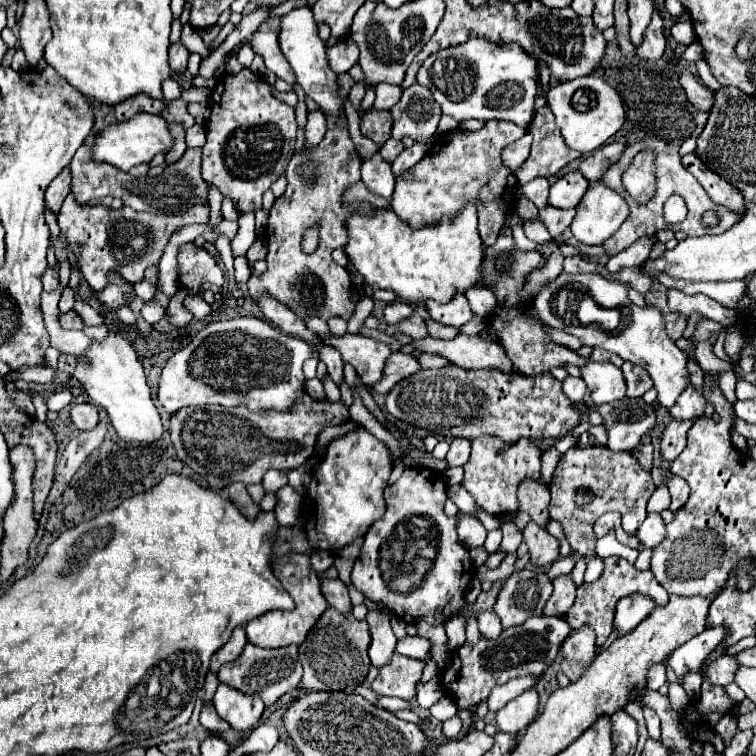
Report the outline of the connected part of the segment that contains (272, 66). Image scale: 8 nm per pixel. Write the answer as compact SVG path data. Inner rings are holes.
M271 15L259 25L259 29L251 37L251 49L255 49L255 53L263 57L269 71L293 85L295 75L291 71L291 65L287 63L287 59L283 59L283 53L279 51L279 19L279 15Z

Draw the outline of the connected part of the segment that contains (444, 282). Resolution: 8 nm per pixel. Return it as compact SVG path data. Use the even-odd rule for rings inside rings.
M475 205L463 207L457 215L443 217L435 227L423 227L423 229L411 229L405 221L401 221L393 209L379 209L375 215L359 215L353 213L347 219L349 229L349 243L345 245L347 255L353 259L355 269L365 277L365 281L371 287L389 289L399 299L411 301L413 299L435 299L439 303L449 303L453 295L459 291L467 291L479 281L479 275L483 273L483 241L477 231L477 209Z

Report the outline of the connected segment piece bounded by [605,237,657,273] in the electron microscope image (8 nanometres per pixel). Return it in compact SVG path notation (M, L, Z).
M655 237L639 239L639 241L635 241L631 247L627 247L627 249L623 249L621 253L609 257L609 261L607 261L607 265L605 265L607 271L609 271L609 273L619 273L619 271L625 269L625 267L639 267L643 261L647 261L649 251L651 251L651 247L653 247L655 241L657 241Z

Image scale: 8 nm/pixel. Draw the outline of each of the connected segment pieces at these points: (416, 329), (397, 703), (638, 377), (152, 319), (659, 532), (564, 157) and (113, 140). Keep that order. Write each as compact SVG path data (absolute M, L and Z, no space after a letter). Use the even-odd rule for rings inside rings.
M413 313L409 319L401 321L399 325L391 325L385 329L387 335L393 335L393 333L405 333L405 335L411 335L411 339L425 339L429 335L427 331L427 325L425 325L425 319L419 315L419 313Z
M379 697L377 701L379 707L383 709L389 709L389 711L401 711L401 709L411 709L411 703L405 701L405 699L395 699L395 697Z
M625 361L621 371L627 381L627 397L641 397L643 393L647 393L653 387L651 377L647 375L647 371L643 371L643 367L635 367L633 363Z
M149 301L149 303L145 303L145 307L141 309L141 315L143 315L143 319L147 321L147 323L157 323L159 319L163 319L163 315L165 315L165 309L161 307L161 305L157 305L155 301Z
M649 513L647 519L643 521L643 525L639 527L639 531L635 533L639 537L639 541L645 545L645 547L657 547L665 537L667 537L667 525L665 521L661 519L661 515L657 513Z
M547 105L535 111L535 117L527 131L533 135L533 145L529 159L515 171L519 185L525 185L537 177L549 179L567 163L581 157L581 153L567 147L559 127L555 125L555 117Z
M143 113L143 115L135 115L129 121L115 123L111 127L107 127L105 131L101 131L93 139L93 159L115 165L121 171L131 171L137 165L149 163L159 151L161 153L169 151L173 145L175 145L175 139L169 131L169 123L161 115Z

